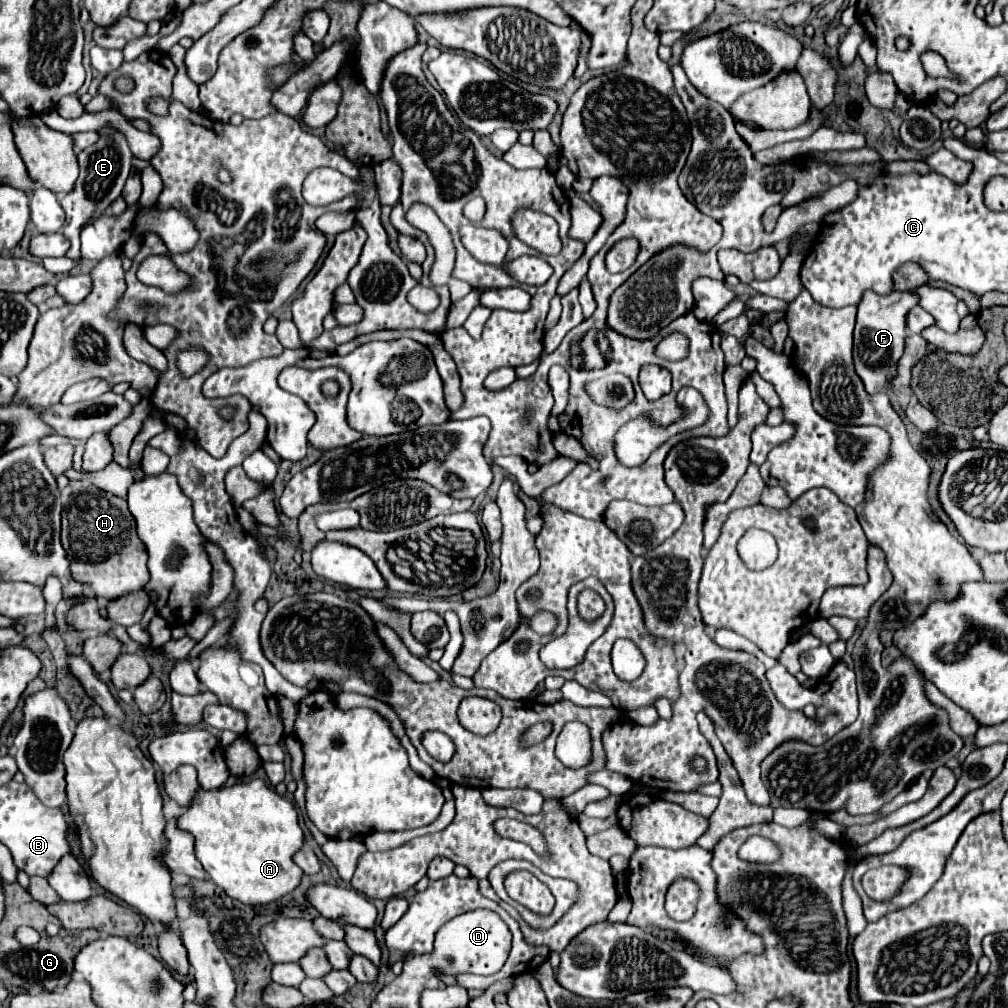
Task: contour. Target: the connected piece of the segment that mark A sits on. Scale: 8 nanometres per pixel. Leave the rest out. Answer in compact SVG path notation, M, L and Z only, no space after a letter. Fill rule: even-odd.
M248 780L232 786L220 786L218 790L198 790L190 806L178 816L178 828L194 836L196 858L210 874L212 882L220 886L230 898L244 904L268 904L294 890L302 878L302 870L294 864L292 854L300 850L304 832L298 824L298 814L292 802L278 796L268 788L264 780Z

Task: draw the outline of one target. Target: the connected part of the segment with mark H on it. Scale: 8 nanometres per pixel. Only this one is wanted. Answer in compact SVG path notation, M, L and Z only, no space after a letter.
M86 486L80 492L72 494L62 508L62 546L66 550L66 556L70 558L70 570L74 580L86 584L96 596L112 600L128 592L138 592L148 582L146 548L136 536L136 524L124 498L106 494L104 490L98 490L94 486Z

